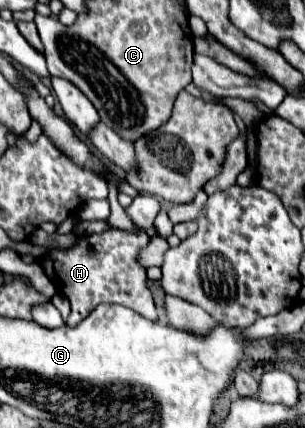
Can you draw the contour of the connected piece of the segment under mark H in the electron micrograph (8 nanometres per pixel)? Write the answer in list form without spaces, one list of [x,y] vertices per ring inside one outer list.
[[[110,229],[100,235],[80,237],[78,243],[68,251],[52,251],[44,257],[42,267],[50,275],[54,287],[68,297],[72,305],[72,313],[68,317],[68,325],[78,325],[90,311],[100,303],[118,303],[146,319],[156,321],[156,307],[152,301],[152,293],[146,287],[146,269],[136,261],[142,247],[148,243],[148,233],[144,229],[132,233],[122,229]]]

